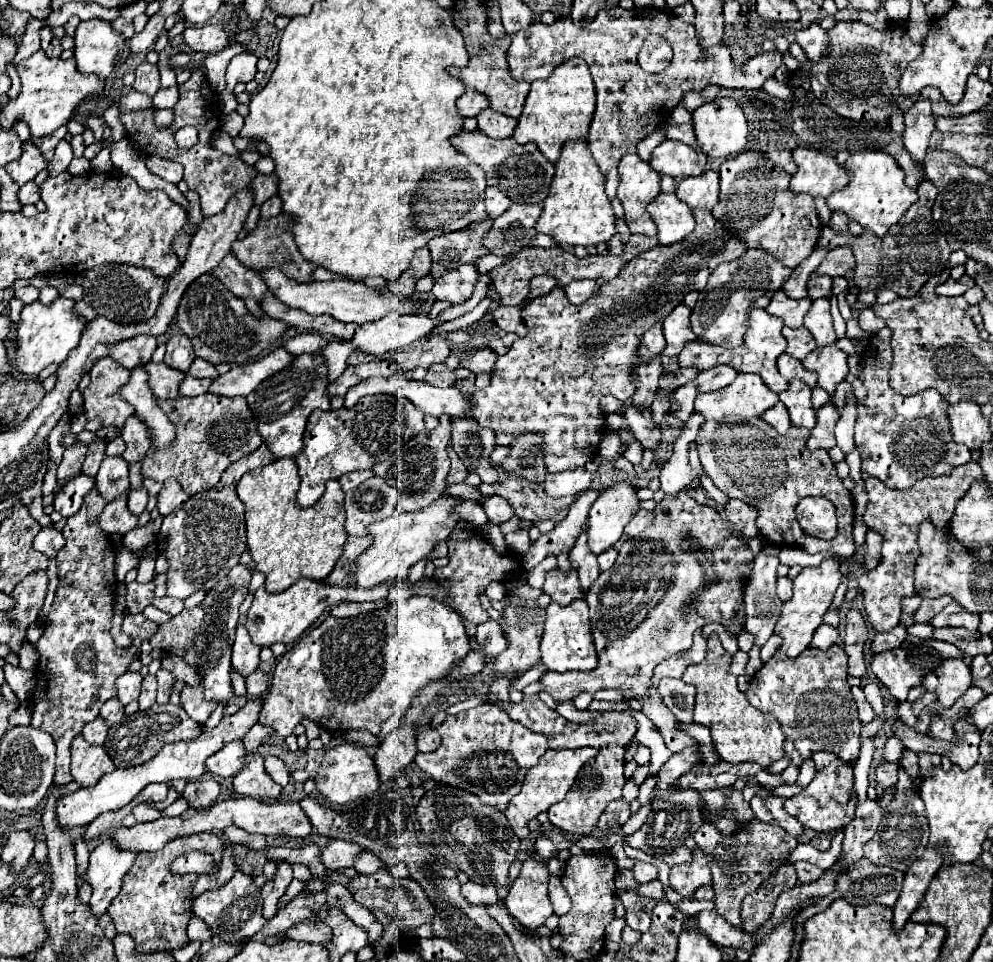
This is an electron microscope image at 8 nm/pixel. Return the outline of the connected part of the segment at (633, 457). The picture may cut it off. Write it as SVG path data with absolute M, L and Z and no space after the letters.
M639 441L629 443L629 445L627 445L627 449L623 451L623 457L625 457L627 461L631 461L633 465L641 463L641 459L643 459L643 445L641 445Z

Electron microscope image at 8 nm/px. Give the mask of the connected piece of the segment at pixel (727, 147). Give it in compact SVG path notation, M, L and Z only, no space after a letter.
M719 97L713 103L705 103L693 111L693 125L695 125L695 139L699 151L707 157L735 157L747 145L747 121L741 107L733 99Z

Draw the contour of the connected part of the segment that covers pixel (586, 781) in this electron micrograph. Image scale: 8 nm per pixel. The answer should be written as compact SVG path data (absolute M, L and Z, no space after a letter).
M537 695L525 697L521 703L511 703L505 711L525 727L531 727L533 731L539 729L541 733L545 733L551 749L599 747L597 757L593 757L591 761L587 761L587 765L583 765L567 797L549 809L549 821L561 831L567 831L573 835L589 835L597 827L599 815L603 813L607 803L621 797L621 789L627 781L623 775L623 765L625 765L623 755L625 755L625 747L629 745L629 741L637 731L637 721L625 711L605 711L605 713L599 713L589 723L571 723L563 719L555 709L547 707Z

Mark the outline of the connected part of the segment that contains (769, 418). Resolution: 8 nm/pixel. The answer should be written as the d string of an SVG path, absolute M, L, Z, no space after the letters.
M777 403L773 409L769 409L767 413L763 413L761 417L765 423L773 425L777 429L777 433L785 435L791 427L791 421L789 421L789 413L787 413L787 407L783 403Z

